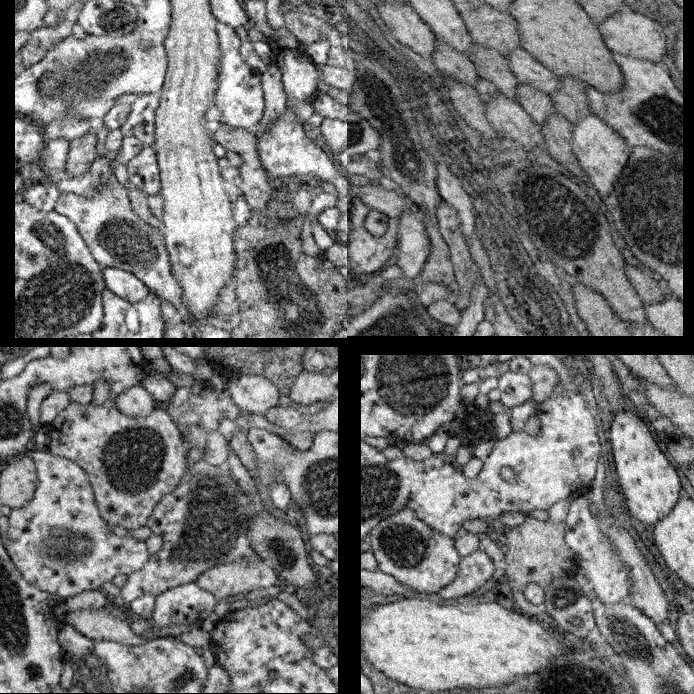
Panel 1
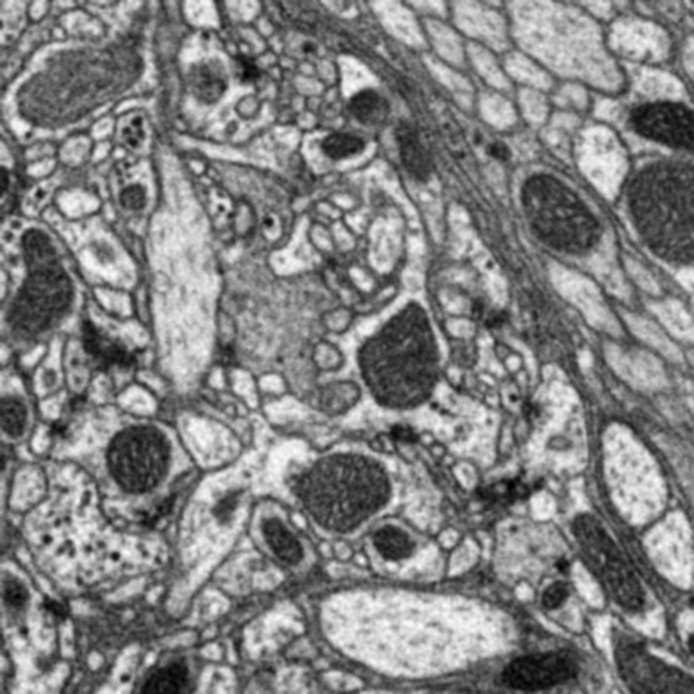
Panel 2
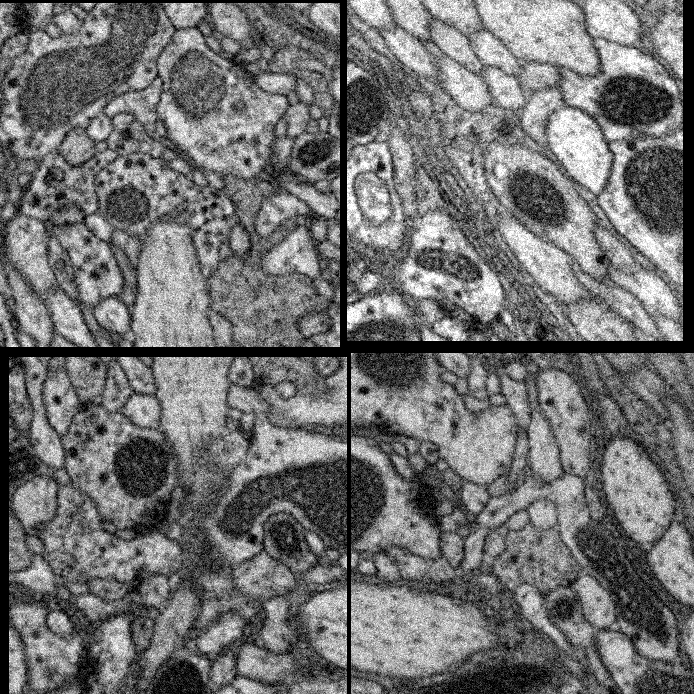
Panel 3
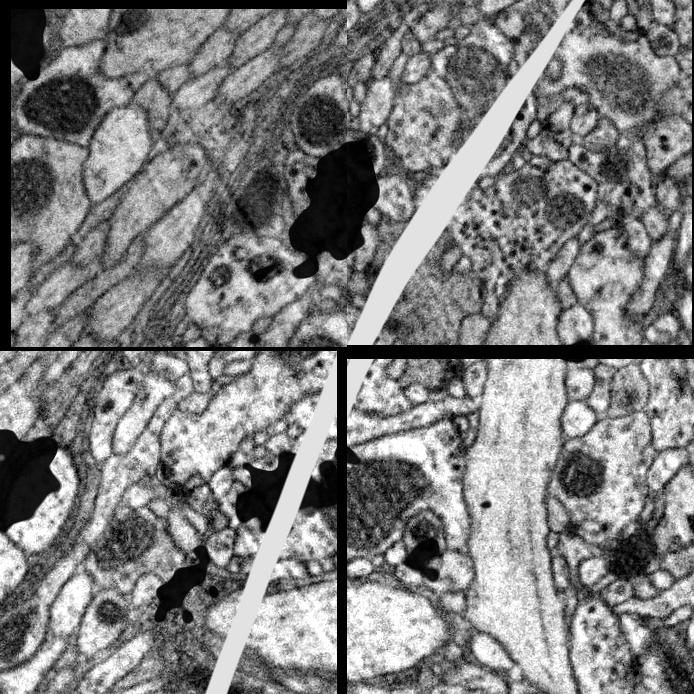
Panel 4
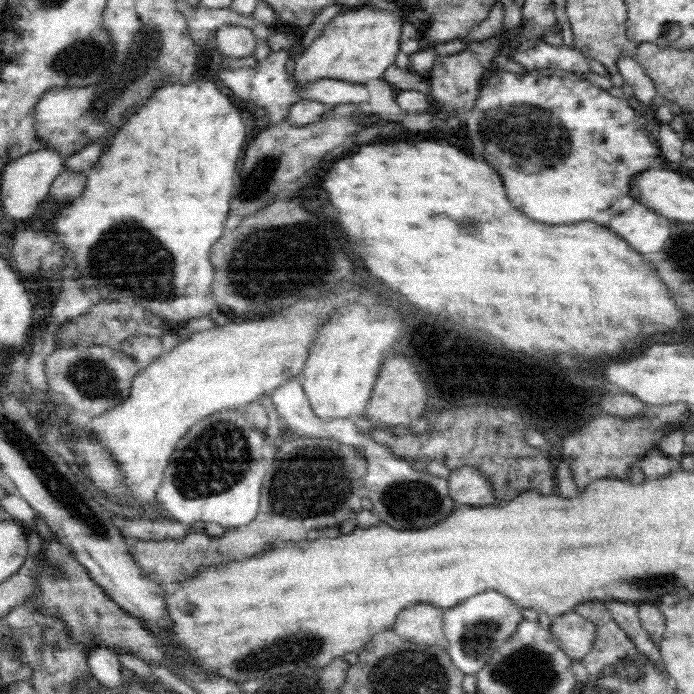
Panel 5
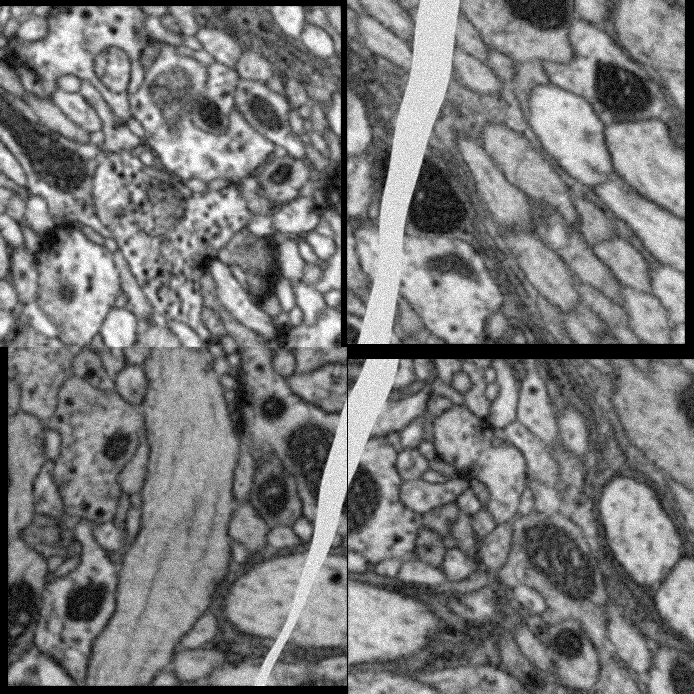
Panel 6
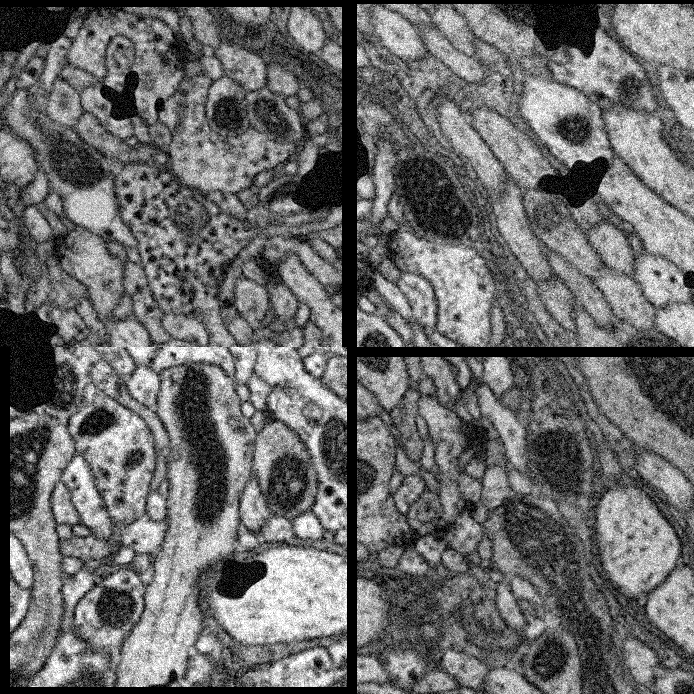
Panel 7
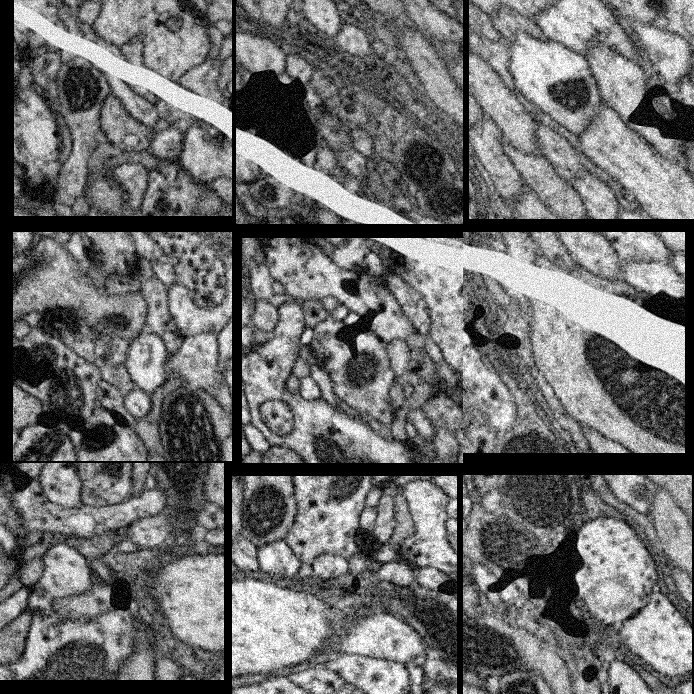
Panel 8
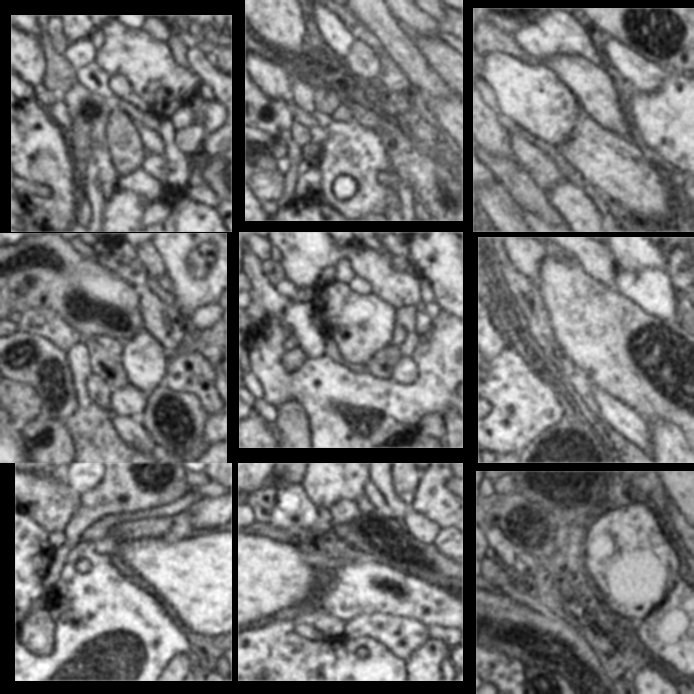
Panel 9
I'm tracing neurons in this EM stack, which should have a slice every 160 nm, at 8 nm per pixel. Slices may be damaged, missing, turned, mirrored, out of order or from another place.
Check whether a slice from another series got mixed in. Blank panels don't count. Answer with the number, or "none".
5

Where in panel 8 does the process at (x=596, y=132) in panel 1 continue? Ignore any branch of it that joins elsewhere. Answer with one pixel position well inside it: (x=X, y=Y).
(x=558, y=80)

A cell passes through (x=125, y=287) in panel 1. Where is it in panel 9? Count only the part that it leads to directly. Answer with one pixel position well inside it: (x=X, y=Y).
(x=143, y=357)

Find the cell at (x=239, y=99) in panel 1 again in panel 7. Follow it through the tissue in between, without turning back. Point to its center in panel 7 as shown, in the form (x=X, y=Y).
(x=201, y=160)

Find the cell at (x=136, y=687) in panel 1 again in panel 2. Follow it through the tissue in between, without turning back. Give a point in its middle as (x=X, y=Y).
(x=217, y=683)

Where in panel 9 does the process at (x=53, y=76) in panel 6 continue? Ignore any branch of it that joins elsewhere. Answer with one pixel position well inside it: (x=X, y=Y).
(x=148, y=62)

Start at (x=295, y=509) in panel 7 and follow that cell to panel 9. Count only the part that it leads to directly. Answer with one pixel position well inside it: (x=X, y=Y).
(x=290, y=467)

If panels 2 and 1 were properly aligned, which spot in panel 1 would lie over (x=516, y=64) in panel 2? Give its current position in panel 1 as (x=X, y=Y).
(x=505, y=52)

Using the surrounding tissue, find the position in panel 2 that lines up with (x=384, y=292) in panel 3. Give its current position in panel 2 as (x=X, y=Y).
(x=395, y=298)

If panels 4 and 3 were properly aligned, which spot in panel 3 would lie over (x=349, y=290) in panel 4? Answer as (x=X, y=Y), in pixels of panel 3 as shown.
(x=323, y=301)

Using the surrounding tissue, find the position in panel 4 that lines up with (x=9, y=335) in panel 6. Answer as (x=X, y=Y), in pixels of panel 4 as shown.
(x=683, y=336)

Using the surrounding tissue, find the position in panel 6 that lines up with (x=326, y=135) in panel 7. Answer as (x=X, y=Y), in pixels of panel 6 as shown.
(x=308, y=129)

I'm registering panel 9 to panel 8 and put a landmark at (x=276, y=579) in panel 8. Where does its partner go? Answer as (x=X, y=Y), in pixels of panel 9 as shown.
(x=297, y=535)

